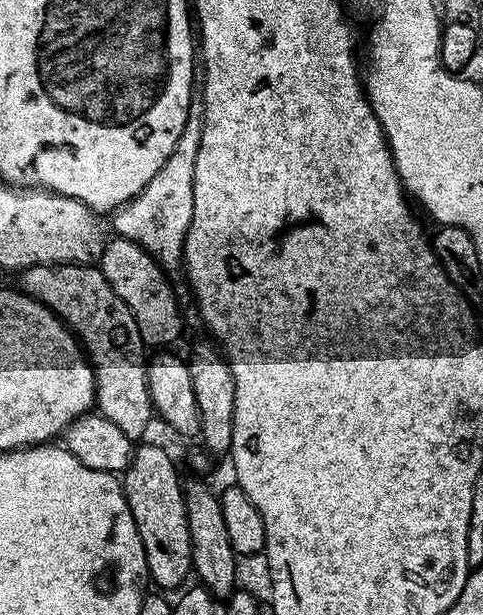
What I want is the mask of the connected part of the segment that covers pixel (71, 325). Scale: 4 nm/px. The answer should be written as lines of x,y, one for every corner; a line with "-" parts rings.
37,265
21,270
20,277
21,292
47,305
78,338
94,370
97,412
112,419
112,423
128,435
130,442
141,442
156,414
150,392
146,390
148,349
140,339
140,327
124,299
112,291
101,268
94,265

